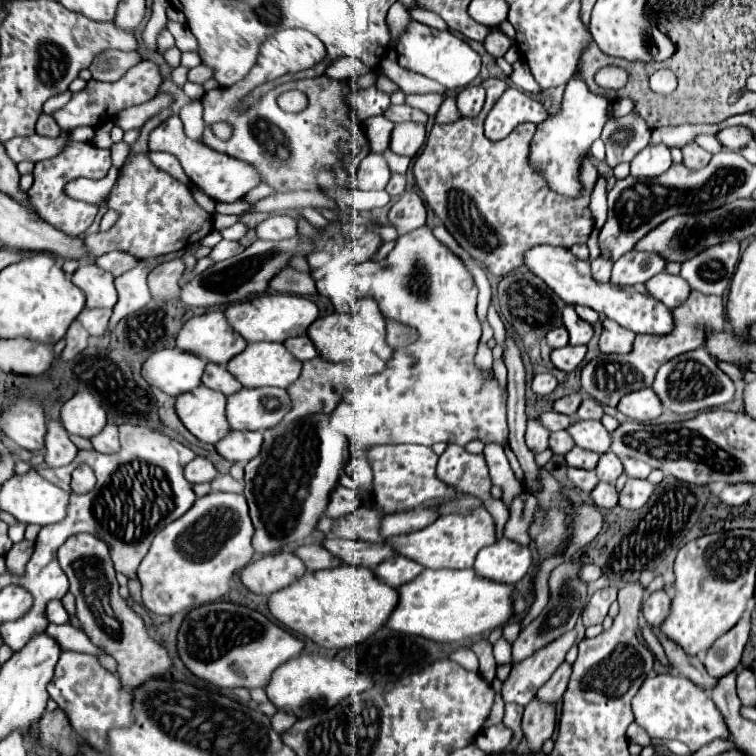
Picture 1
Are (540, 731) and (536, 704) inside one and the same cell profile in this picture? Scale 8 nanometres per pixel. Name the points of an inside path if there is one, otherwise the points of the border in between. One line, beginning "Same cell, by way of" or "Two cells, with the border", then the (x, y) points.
Same cell, by way of (537, 718)

